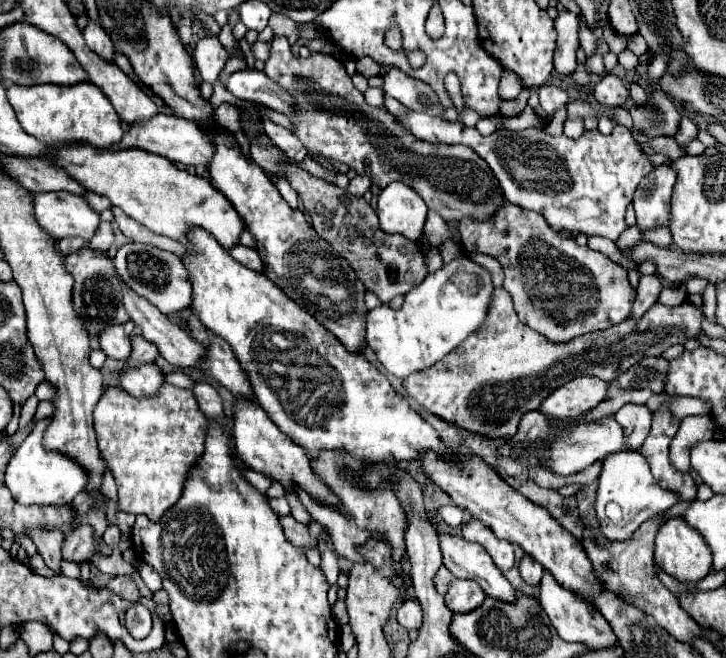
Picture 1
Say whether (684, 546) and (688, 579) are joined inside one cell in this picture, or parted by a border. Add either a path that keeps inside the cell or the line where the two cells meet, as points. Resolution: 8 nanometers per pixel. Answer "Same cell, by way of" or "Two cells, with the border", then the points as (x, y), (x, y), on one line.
Same cell, by way of (683, 563)

